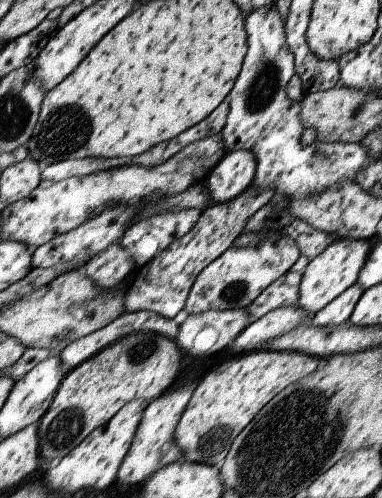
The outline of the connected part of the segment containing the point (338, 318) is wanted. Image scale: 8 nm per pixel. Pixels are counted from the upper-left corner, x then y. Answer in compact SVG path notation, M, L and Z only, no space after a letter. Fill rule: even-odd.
M354 283L352 286L349 286L340 296L331 300L322 310L319 310L313 316L310 324L316 326L332 326L348 321L364 291L360 283Z

